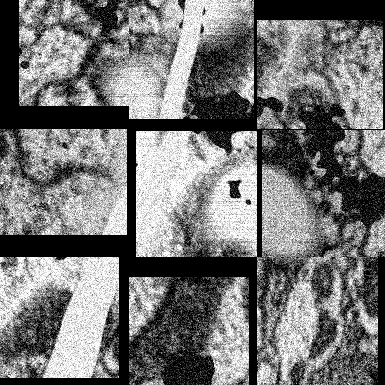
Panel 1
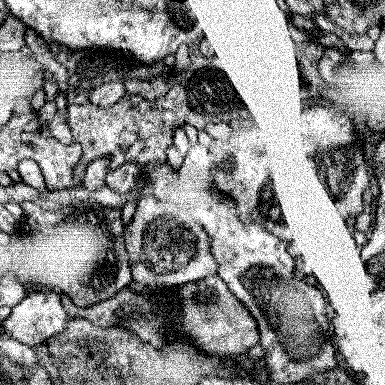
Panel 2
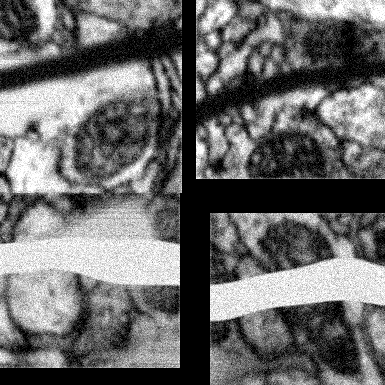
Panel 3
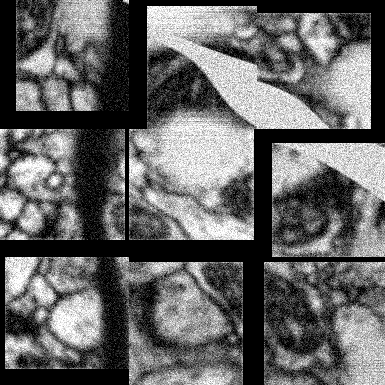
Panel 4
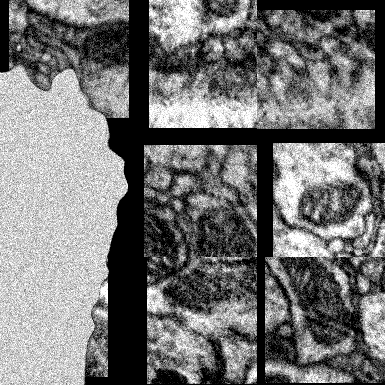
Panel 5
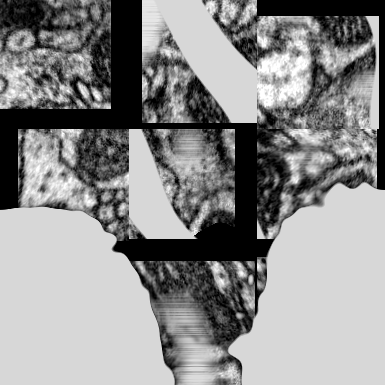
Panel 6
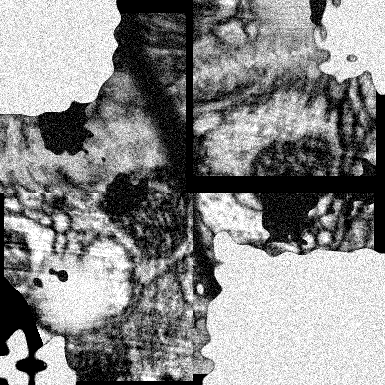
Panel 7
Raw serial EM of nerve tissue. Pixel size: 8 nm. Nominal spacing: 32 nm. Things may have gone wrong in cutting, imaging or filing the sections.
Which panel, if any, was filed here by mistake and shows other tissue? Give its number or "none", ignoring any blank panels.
1

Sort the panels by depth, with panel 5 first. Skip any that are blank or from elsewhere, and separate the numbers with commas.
5, 2, 4, 6, 7, 3

